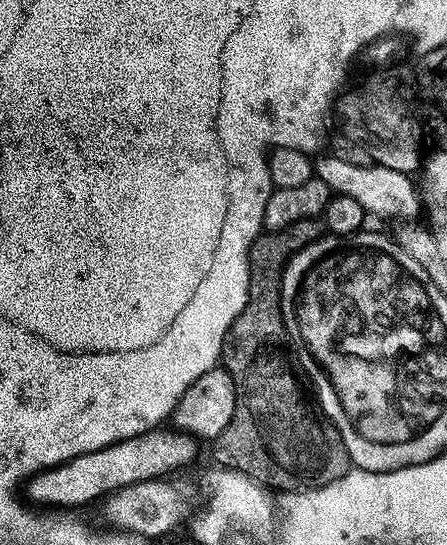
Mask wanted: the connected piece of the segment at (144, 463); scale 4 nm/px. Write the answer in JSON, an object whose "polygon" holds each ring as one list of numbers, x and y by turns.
{"polygon":[[159,426,148,432,141,432,138,436,123,436,120,442,109,444,100,450,92,450,88,454,80,454,54,468,37,472,25,481,25,499,31,505,45,506,50,510,76,510,80,504,101,501,111,493,134,483,167,477,172,474,168,472,192,463,200,447,199,441,187,432,167,428]]}

